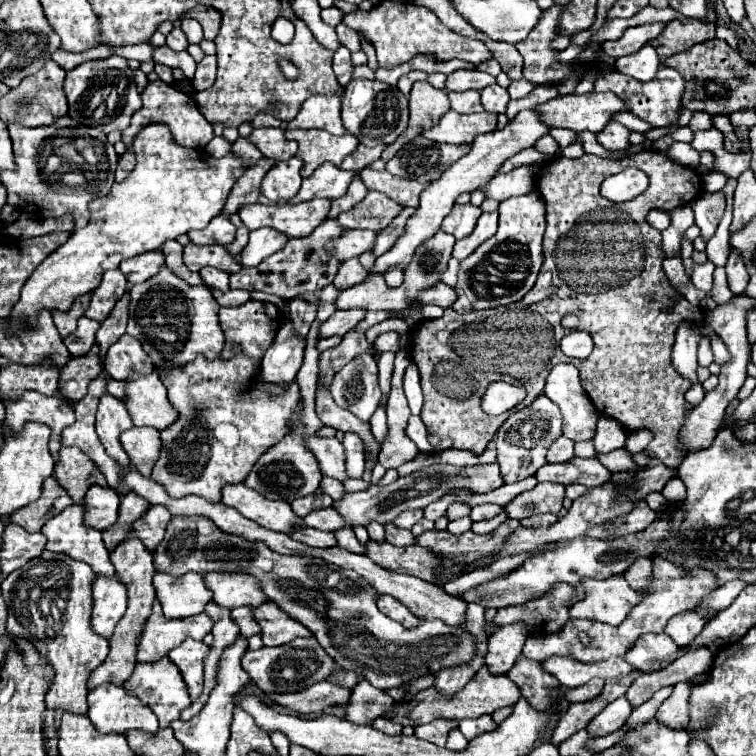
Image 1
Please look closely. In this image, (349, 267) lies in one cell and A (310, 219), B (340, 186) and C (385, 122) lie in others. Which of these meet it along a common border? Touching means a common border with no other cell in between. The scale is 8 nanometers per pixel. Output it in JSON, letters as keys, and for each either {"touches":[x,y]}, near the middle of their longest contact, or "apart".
{"A":"apart","B":"apart","C":"apart"}

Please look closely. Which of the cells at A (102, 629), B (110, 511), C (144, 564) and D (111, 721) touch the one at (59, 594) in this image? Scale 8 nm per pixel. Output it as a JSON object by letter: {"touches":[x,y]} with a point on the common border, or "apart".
{"A":{"touches":[91,613]},"B":"apart","C":{"touches":[99,666]},"D":{"touches":[87,702]}}

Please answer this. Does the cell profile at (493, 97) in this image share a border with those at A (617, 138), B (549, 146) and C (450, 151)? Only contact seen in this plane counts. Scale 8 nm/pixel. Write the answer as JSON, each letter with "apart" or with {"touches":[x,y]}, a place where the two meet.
{"A":"apart","B":"apart","C":"apart"}

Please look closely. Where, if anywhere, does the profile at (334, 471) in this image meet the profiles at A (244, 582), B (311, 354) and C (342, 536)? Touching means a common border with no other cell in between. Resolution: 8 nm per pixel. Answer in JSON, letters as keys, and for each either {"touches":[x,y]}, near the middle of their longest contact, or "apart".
{"A":"apart","B":{"touches":[314,455]},"C":"apart"}

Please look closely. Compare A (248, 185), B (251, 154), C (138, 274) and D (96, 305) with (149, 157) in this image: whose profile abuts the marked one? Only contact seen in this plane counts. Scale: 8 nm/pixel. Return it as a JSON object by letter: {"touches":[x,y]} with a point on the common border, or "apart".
{"A":{"touches":[230,189]},"B":{"touches":[239,159]},"C":{"touches":[138,255]},"D":{"touches":[102,275]}}

